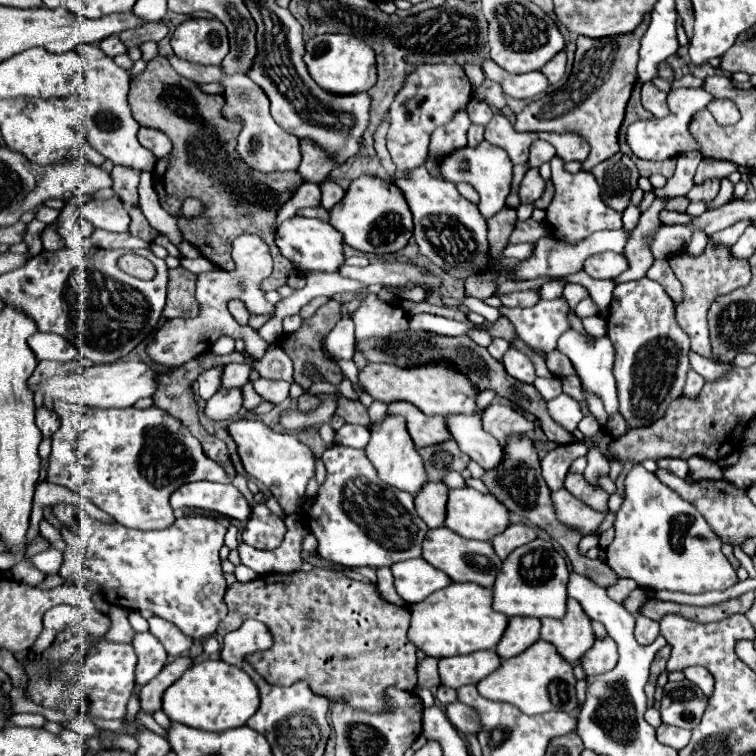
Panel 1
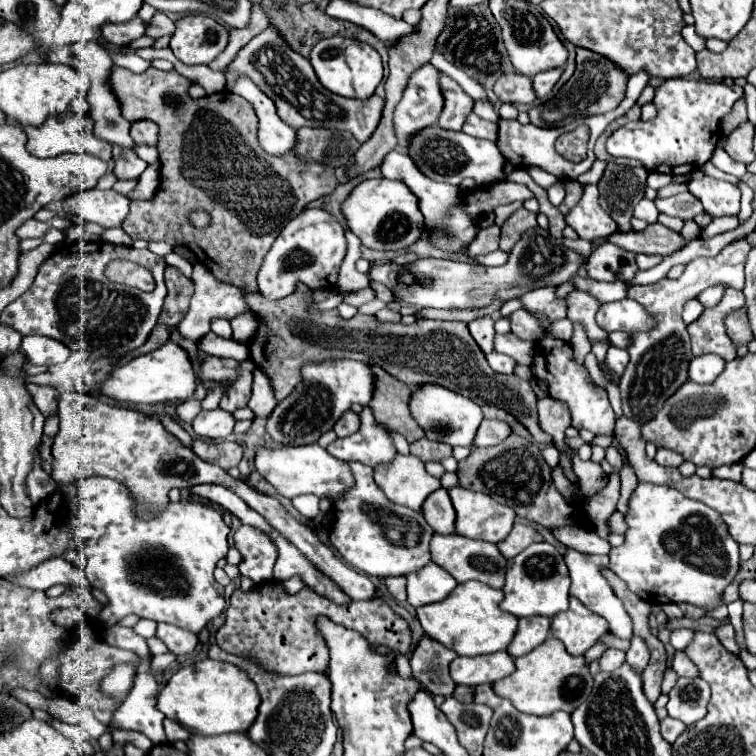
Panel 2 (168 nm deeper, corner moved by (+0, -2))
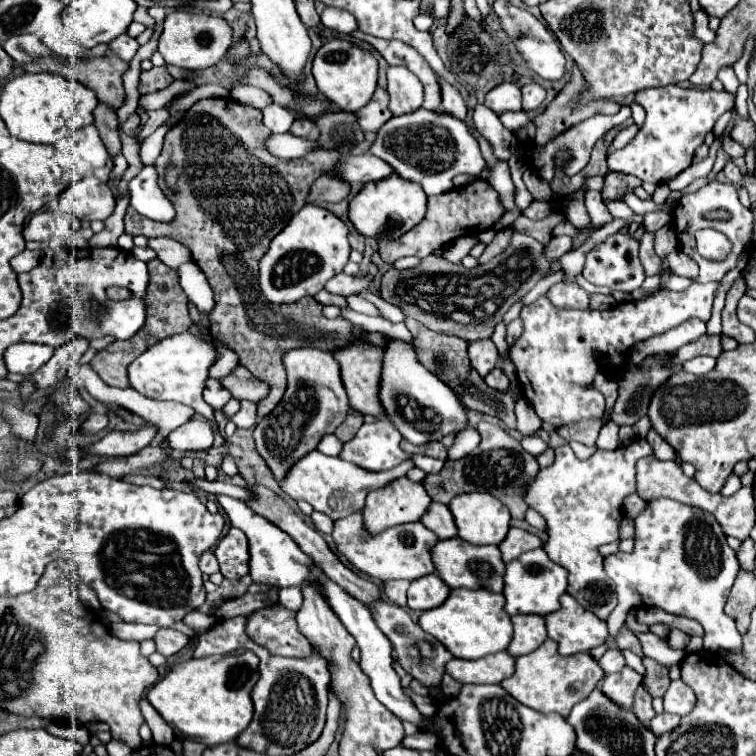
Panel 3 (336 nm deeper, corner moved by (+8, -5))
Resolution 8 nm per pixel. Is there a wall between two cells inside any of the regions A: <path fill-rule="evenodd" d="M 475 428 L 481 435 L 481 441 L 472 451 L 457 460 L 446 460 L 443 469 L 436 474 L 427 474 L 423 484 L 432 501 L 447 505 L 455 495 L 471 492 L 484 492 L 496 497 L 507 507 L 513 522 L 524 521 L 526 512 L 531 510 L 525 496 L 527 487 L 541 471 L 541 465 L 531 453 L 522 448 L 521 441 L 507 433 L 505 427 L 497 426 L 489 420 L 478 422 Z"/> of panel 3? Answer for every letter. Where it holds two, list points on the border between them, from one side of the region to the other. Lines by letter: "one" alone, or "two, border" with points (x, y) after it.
A: one

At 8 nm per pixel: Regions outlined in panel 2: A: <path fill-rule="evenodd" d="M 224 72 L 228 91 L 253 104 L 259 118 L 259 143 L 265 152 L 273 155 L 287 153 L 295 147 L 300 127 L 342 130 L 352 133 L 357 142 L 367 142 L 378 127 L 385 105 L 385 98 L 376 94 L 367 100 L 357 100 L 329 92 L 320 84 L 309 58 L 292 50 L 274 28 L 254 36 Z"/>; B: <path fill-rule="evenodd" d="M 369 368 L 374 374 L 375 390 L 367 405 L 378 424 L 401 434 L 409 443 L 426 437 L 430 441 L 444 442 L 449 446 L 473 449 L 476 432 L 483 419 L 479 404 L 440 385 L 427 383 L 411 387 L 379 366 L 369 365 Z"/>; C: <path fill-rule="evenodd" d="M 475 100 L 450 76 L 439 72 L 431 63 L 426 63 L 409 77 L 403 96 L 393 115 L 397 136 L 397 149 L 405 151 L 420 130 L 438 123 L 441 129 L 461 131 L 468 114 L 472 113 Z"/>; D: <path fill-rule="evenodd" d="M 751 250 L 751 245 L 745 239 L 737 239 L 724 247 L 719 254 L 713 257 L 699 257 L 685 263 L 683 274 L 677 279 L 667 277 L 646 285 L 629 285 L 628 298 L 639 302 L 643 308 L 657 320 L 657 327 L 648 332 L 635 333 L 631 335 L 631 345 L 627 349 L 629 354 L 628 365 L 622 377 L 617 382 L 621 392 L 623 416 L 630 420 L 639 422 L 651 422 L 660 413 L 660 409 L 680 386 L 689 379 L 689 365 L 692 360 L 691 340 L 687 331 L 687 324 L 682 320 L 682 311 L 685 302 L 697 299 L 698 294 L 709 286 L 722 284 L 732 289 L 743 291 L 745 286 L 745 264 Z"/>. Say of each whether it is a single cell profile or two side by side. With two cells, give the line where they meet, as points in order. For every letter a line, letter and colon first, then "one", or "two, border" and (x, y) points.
A: two, border (227, 88), (241, 75), (247, 77), (271, 99), (275, 105), (276, 112), (296, 131)
B: two, border (413, 387), (408, 401), (409, 413), (421, 427), (425, 436)
C: two, border (439, 72), (438, 85), (442, 92), (443, 105), (439, 111), (437, 122)
D: one

